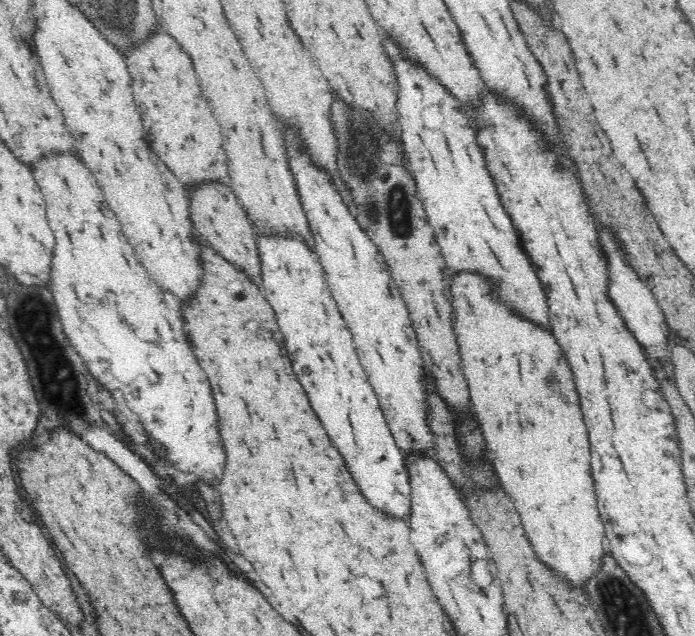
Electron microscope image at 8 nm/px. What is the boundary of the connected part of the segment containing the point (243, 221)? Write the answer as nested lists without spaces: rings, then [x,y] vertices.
[[[204,184],[194,188],[192,204],[190,204],[190,218],[202,236],[202,242],[212,246],[214,252],[234,266],[238,266],[250,278],[256,278],[260,272],[258,262],[258,248],[256,248],[256,234],[246,218],[246,212],[238,208],[238,200],[234,192],[230,192],[222,184]]]

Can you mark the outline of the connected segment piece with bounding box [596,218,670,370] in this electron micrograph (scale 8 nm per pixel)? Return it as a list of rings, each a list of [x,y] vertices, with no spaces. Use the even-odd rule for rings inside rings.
[[[596,218],[599,233],[599,245],[605,256],[606,267],[608,267],[608,275],[610,275],[610,301],[614,303],[618,314],[625,322],[626,329],[634,335],[639,342],[645,357],[648,359],[650,366],[656,370],[662,362],[666,362],[670,358],[670,348],[668,348],[668,338],[670,329],[667,326],[666,317],[655,300],[654,294],[640,278],[639,275],[629,266],[624,252],[620,249],[620,245],[614,239],[612,231],[604,231],[604,225],[599,226]]]

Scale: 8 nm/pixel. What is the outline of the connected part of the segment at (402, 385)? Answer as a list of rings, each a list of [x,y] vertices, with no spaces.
[[[286,130],[284,136],[290,168],[314,237],[314,251],[318,253],[326,283],[350,330],[361,365],[385,413],[394,440],[404,455],[419,450],[434,457],[434,433],[426,421],[425,364],[409,310],[390,275],[388,262],[334,190],[330,176],[312,166],[310,158],[300,150],[296,132]]]

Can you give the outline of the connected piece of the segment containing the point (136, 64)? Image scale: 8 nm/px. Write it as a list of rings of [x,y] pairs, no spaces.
[[[158,30],[146,44],[138,46],[126,56],[128,70],[132,74],[132,92],[143,125],[148,130],[150,148],[172,170],[172,174],[184,184],[194,186],[200,182],[226,182],[226,152],[222,150],[222,132],[202,98],[192,60],[178,42]]]

